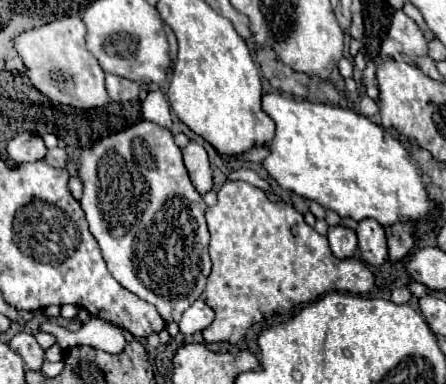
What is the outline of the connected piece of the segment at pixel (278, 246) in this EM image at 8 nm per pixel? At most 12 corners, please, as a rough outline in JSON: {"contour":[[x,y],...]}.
{"contour":[[227,180],[207,208],[205,342],[371,270],[335,258],[293,206]]}

